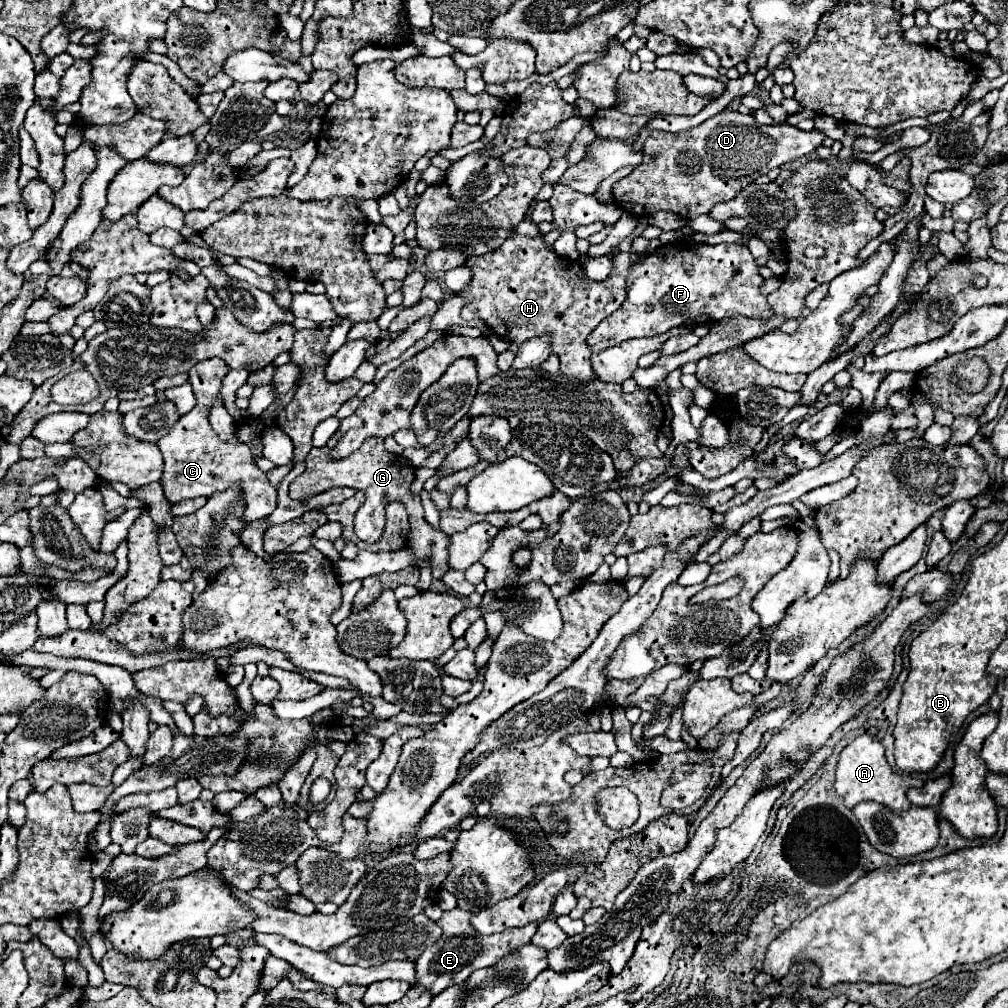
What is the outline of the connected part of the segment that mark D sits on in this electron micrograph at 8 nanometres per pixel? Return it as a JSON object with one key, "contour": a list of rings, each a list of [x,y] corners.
{"contour":[[[726,108],[678,134],[652,130],[642,148],[642,162],[630,176],[612,186],[612,198],[616,206],[638,218],[666,210],[694,220],[700,214],[708,214],[718,202],[734,200],[742,188],[772,168],[814,152],[822,140],[824,134],[818,130],[804,132],[790,124],[760,126],[752,114],[744,116]]]}

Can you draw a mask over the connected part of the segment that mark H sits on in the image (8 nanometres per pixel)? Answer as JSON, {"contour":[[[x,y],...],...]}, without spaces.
{"contour":[[[512,236],[506,240],[506,244],[502,244],[502,248],[488,252],[484,256],[474,256],[474,260],[468,260],[466,266],[472,270],[474,278],[470,282],[470,286],[466,288],[466,292],[462,294],[468,304],[462,308],[462,318],[464,320],[474,320],[480,318],[484,320],[490,330],[500,336],[502,340],[508,342],[516,342],[522,344],[528,338],[534,336],[542,336],[546,332],[552,334],[552,354],[556,354],[560,358],[560,370],[568,376],[576,376],[578,380],[586,382],[594,376],[594,370],[590,366],[590,348],[586,346],[586,336],[594,330],[594,326],[604,320],[606,316],[610,316],[616,308],[620,308],[624,294],[626,294],[626,276],[630,270],[630,264],[638,262],[640,254],[616,254],[612,258],[614,262],[614,272],[610,274],[608,280],[604,282],[592,282],[582,266],[576,260],[566,260],[560,258],[556,252],[548,250],[544,246],[544,238],[528,238],[528,236]]]}

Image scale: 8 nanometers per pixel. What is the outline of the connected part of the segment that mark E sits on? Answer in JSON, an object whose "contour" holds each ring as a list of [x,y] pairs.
{"contour":[[[454,908],[454,910],[442,914],[442,918],[438,920],[438,926],[444,930],[444,934],[440,936],[440,940],[432,948],[422,952],[422,956],[416,960],[416,966],[418,966],[416,984],[422,984],[422,986],[430,988],[430,992],[434,996],[440,994],[442,990],[446,990],[448,986],[462,984],[474,970],[494,966],[502,956],[506,956],[514,948],[530,942],[538,924],[526,924],[524,928],[512,928],[510,932],[482,936],[472,928],[470,912]]]}

